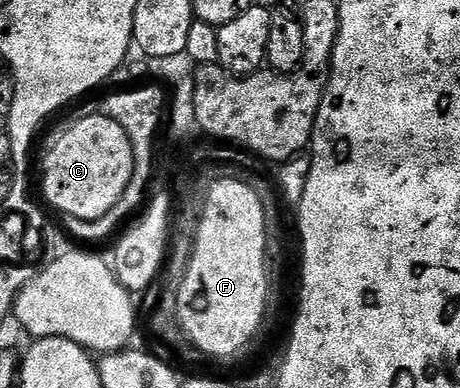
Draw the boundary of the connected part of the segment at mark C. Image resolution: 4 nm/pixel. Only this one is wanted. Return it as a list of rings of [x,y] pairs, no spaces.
[[[102,115],[83,117],[80,121],[73,122],[60,135],[59,142],[48,151],[47,162],[43,165],[43,193],[59,215],[96,221],[101,219],[101,215],[105,215],[105,211],[113,211],[121,195],[125,195],[125,187],[129,187],[129,179],[134,170],[133,147],[123,128],[113,119]]]

